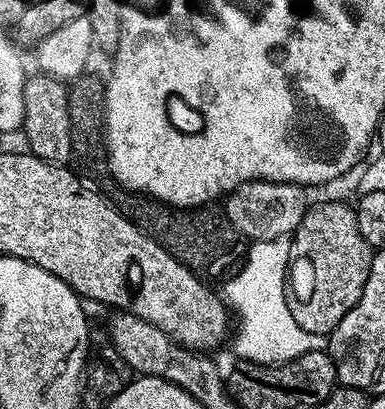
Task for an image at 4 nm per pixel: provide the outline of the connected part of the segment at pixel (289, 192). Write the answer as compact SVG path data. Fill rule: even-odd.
M253 180L224 197L223 214L246 241L284 240L292 237L299 222L303 222L306 212L311 207L311 200L305 197L305 192L306 189L300 184Z

